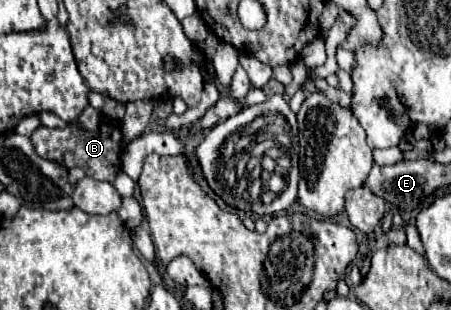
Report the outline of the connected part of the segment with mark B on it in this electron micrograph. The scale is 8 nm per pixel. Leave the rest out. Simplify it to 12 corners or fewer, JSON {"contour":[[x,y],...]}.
{"contour":[[87,107],[81,127],[39,127],[39,157],[97,181],[119,171],[121,129]]}

